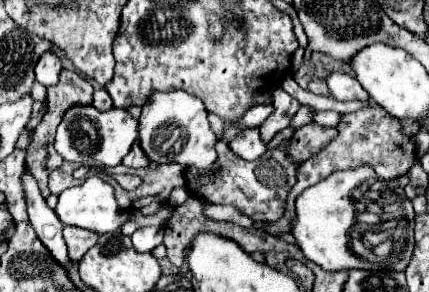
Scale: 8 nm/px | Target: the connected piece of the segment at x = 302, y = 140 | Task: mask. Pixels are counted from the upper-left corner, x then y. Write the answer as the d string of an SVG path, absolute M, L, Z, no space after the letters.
M314 122L298 128L286 148L288 160L302 164L304 160L316 156L328 144L328 140L332 140L334 136L336 136L334 128L324 128Z

